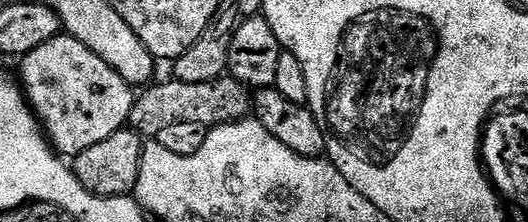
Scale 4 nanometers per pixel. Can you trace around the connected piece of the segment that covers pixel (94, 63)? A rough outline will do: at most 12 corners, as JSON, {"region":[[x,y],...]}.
{"region":[[80,41],[21,56],[20,87],[59,156],[129,124],[135,96]]}

